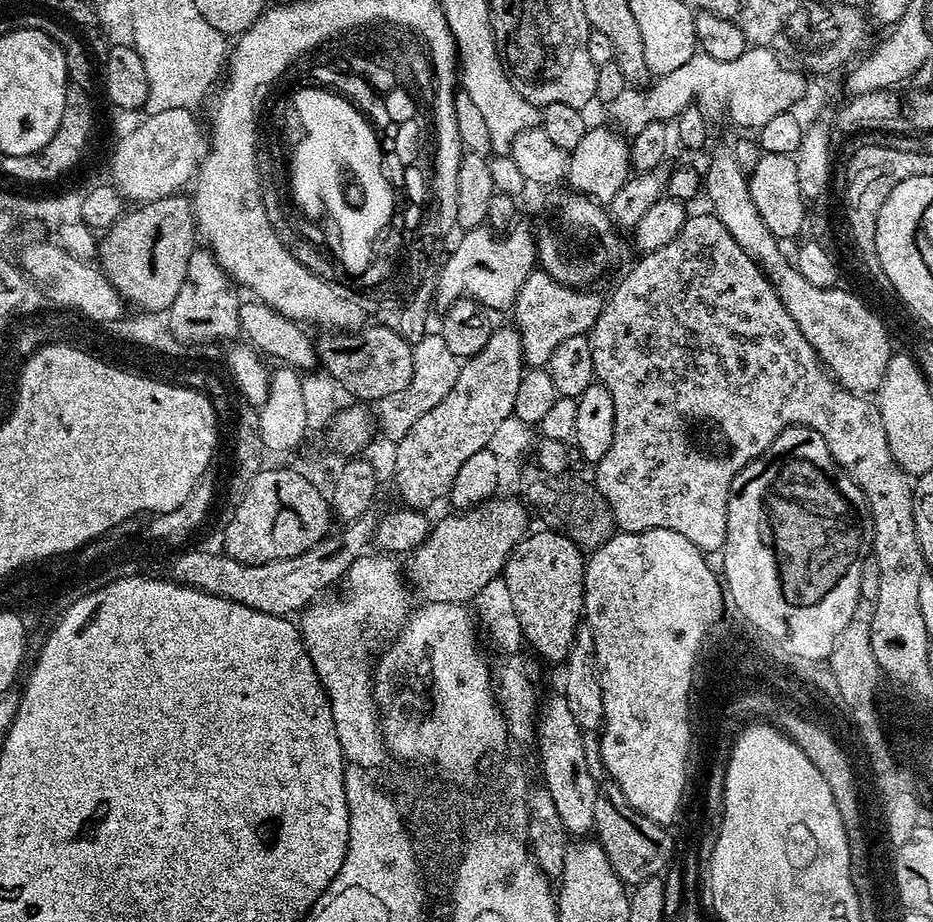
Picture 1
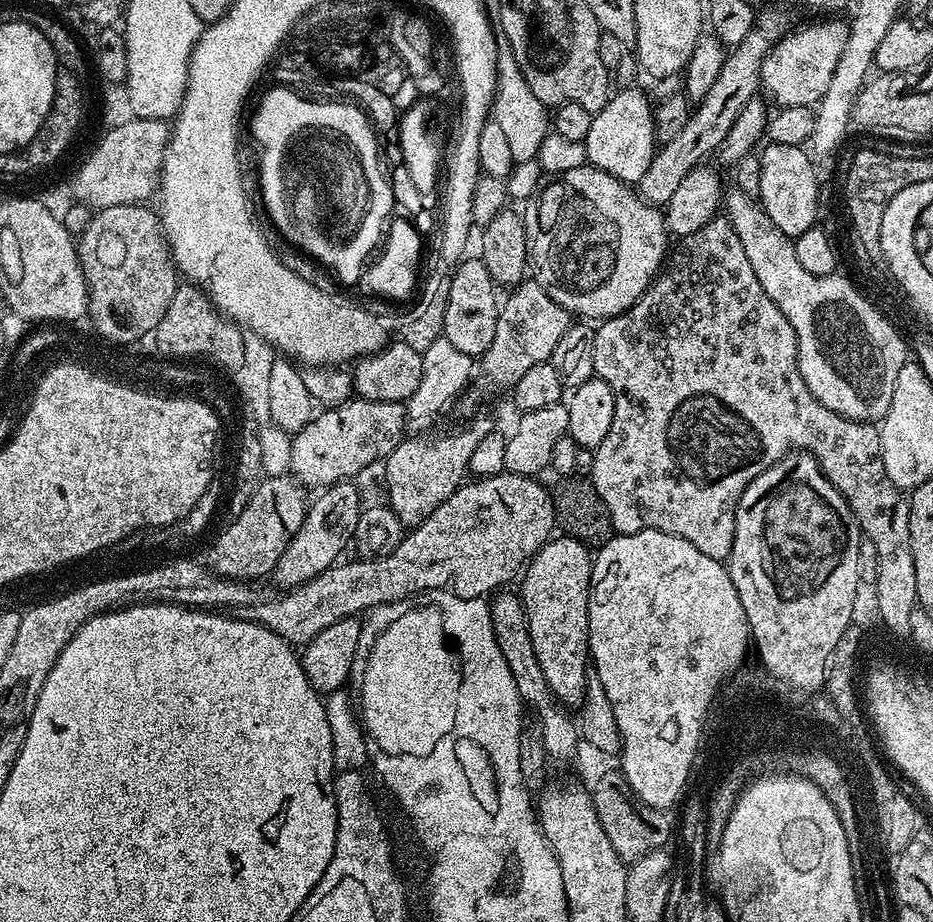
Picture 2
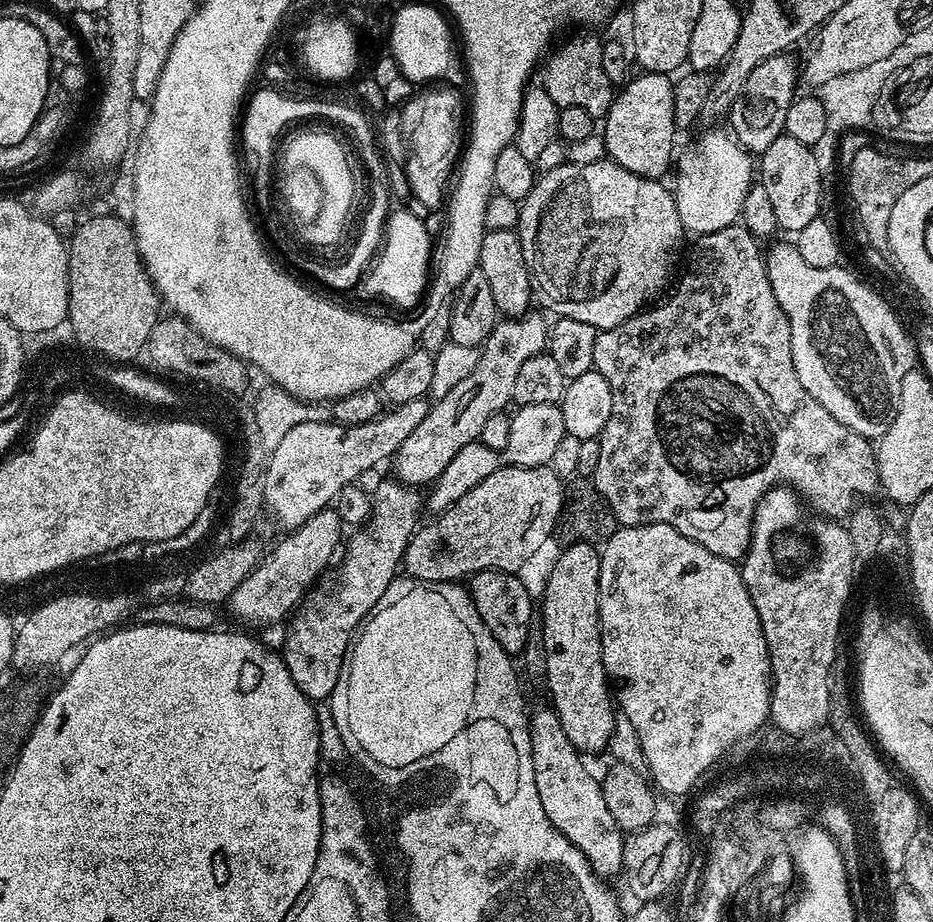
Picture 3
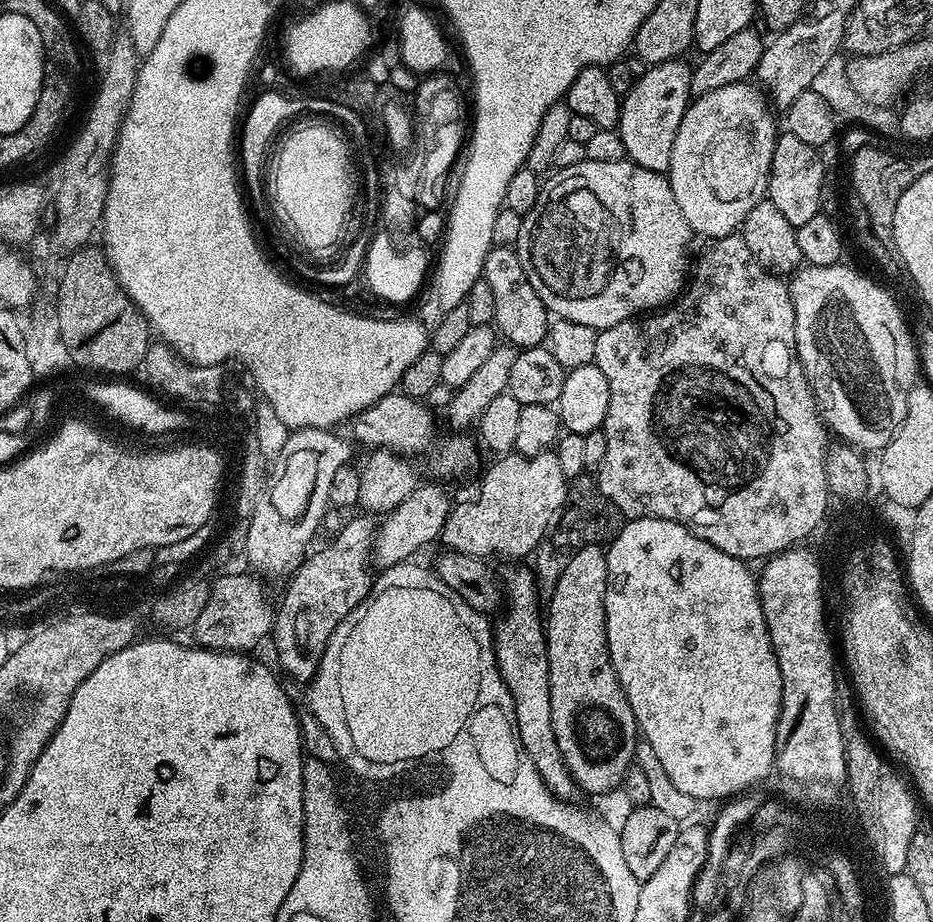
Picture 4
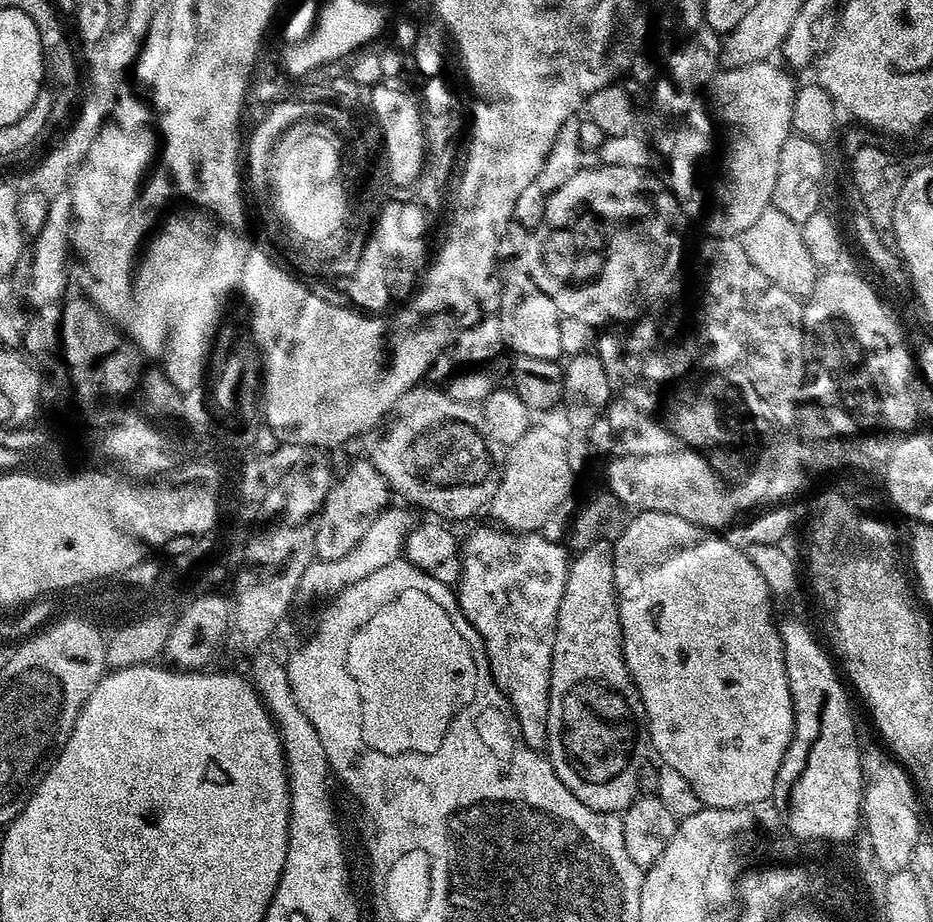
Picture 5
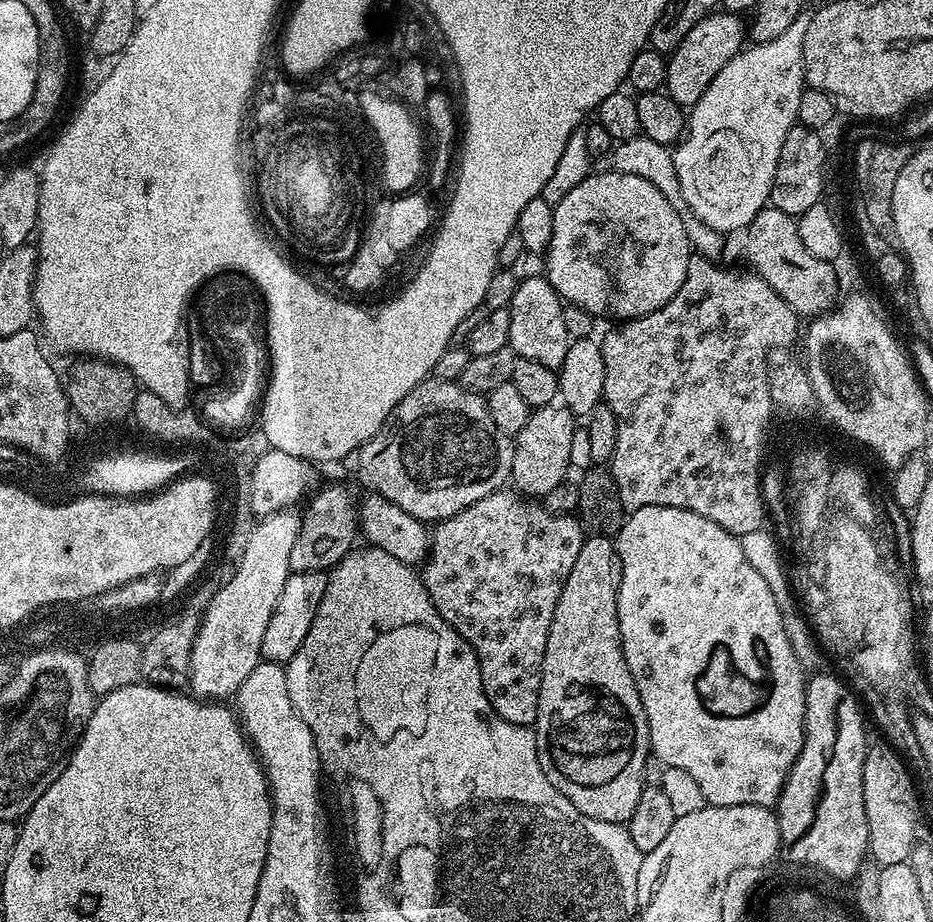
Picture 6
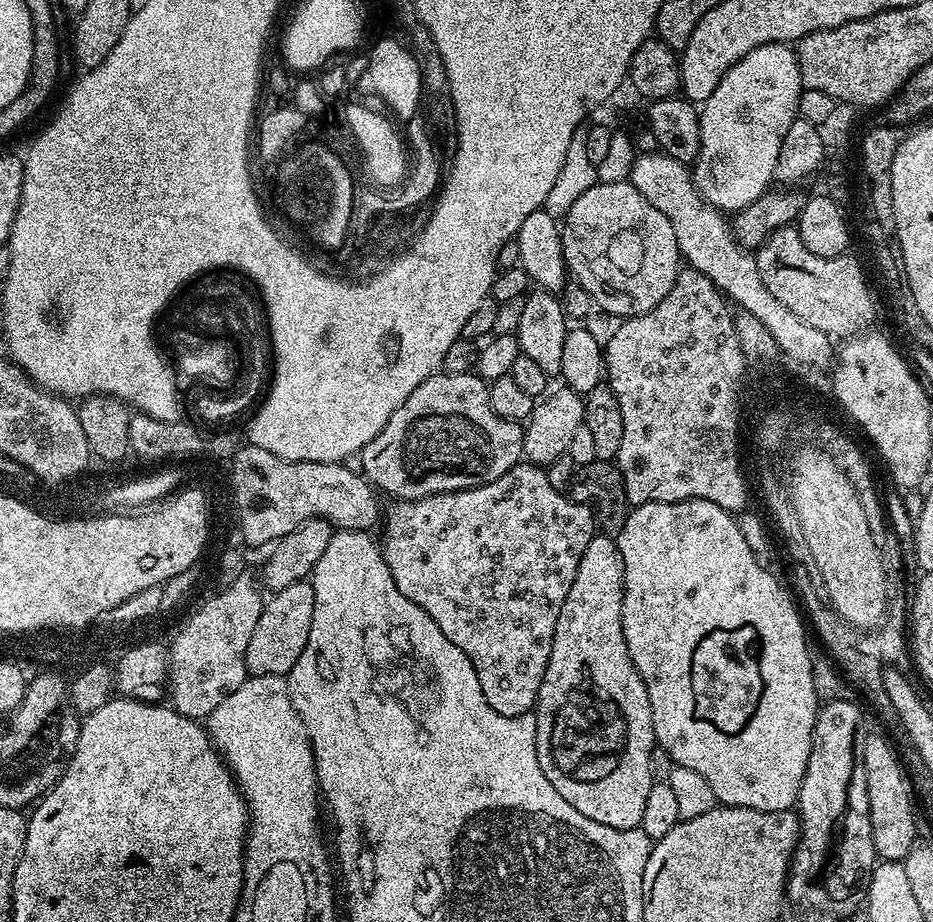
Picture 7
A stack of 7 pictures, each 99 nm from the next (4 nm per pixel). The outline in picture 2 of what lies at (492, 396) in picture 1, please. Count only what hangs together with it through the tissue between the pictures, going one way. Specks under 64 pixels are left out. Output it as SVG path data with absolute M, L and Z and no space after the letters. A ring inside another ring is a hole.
M486 415L477 418L473 424L457 430L453 436L438 436L434 440L430 437L416 436L401 440L399 446L382 461L384 468L384 484L388 487L386 504L392 508L394 514L401 520L405 529L411 530L421 524L450 494L454 494L465 483L468 463L471 454L475 452L478 442L493 431L493 421Z

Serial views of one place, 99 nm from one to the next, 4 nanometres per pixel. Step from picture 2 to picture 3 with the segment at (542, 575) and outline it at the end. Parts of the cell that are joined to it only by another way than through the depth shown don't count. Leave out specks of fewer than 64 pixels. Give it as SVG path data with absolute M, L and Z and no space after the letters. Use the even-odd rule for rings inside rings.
M572 542L567 547L568 549L553 562L552 569L548 572L548 581L544 584L544 605L541 608L539 605L538 608L539 623L540 620L544 623L544 672L548 675L548 692L552 695L550 704L551 707L556 709L558 718L562 722L562 730L566 730L566 738L570 738L570 742L582 754L600 751L603 753L607 749L610 738L612 737L614 722L618 714L614 709L614 696L610 691L610 681L604 669L604 663L602 662L602 646L600 645L600 552L597 545L594 544Z

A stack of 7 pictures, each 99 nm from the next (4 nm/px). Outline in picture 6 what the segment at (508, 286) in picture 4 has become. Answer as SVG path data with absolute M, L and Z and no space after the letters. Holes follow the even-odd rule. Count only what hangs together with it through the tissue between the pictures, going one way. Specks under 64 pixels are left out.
M547 275L528 276L525 280L523 277L517 283L514 298L507 307L510 314L508 347L512 348L519 358L530 358L530 362L542 362L542 366L560 369L570 343L563 318L565 305Z

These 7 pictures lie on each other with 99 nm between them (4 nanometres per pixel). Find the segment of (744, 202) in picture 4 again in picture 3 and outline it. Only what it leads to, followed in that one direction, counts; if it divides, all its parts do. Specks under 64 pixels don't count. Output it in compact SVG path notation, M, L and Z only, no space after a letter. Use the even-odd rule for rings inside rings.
M708 130L694 145L677 155L674 164L674 195L685 231L701 236L737 223L746 194L754 183L755 167L751 153L736 143L727 130Z

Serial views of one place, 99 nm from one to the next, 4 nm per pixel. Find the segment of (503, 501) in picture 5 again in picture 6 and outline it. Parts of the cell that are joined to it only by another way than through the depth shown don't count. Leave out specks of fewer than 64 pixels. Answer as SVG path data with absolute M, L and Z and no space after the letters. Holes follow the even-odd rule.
M553 402L535 409L520 432L514 436L516 449L510 484L515 491L529 498L548 496L570 472L570 441L578 427L577 417L563 403Z

